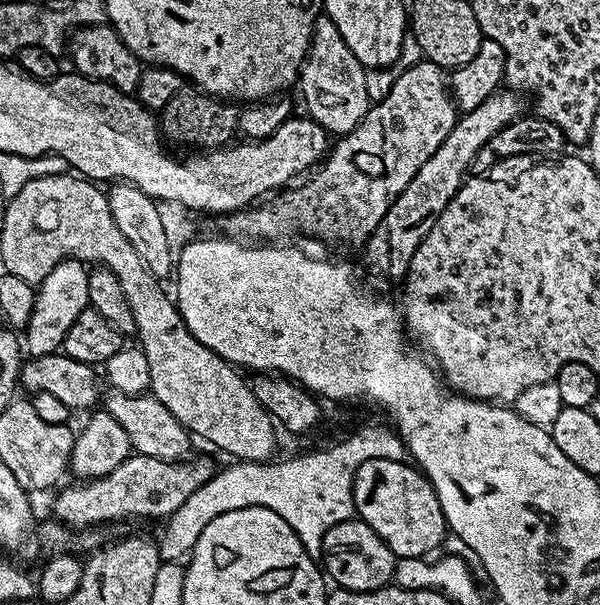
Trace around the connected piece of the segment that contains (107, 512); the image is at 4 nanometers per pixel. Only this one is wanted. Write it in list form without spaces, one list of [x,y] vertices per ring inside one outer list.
[[[133,453],[106,477],[73,482],[73,487],[66,488],[57,497],[55,518],[73,529],[92,529],[115,519],[167,520],[194,489],[202,489],[218,470],[217,464],[212,464],[204,455],[191,459],[171,463]]]

